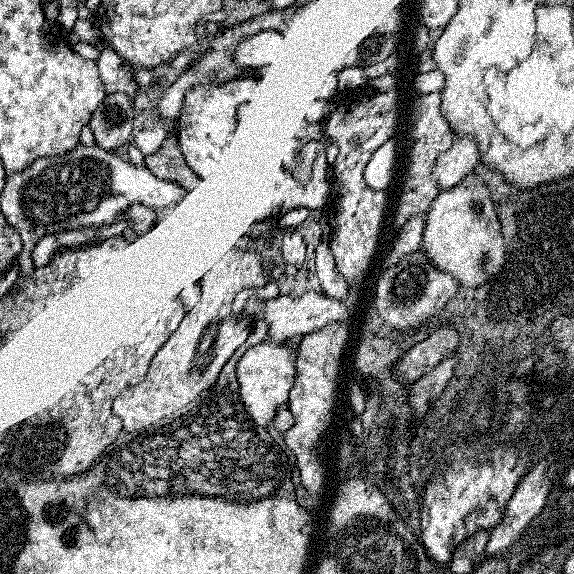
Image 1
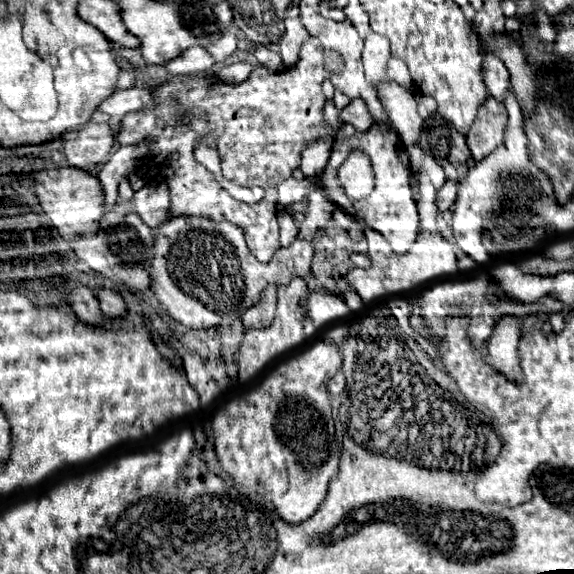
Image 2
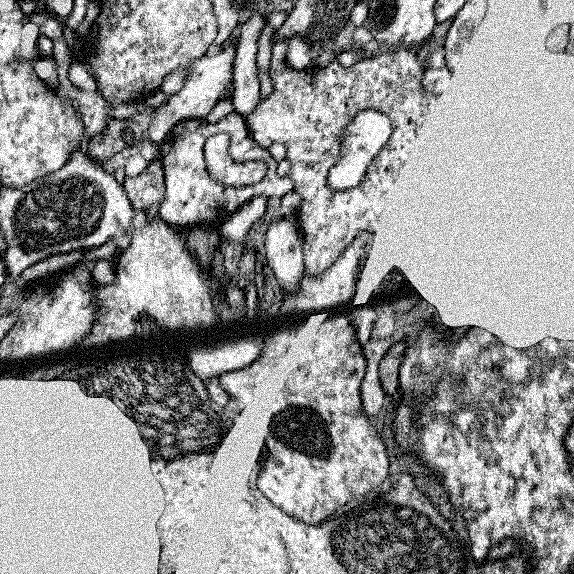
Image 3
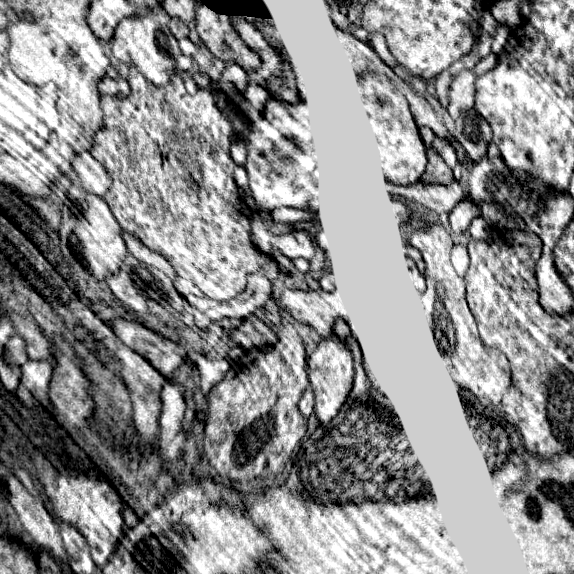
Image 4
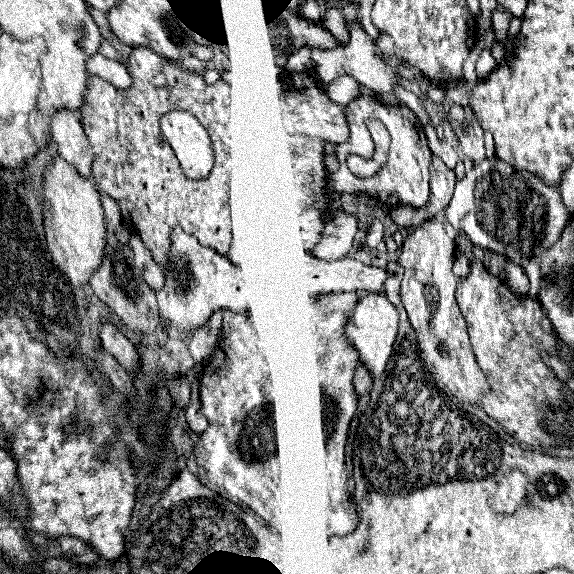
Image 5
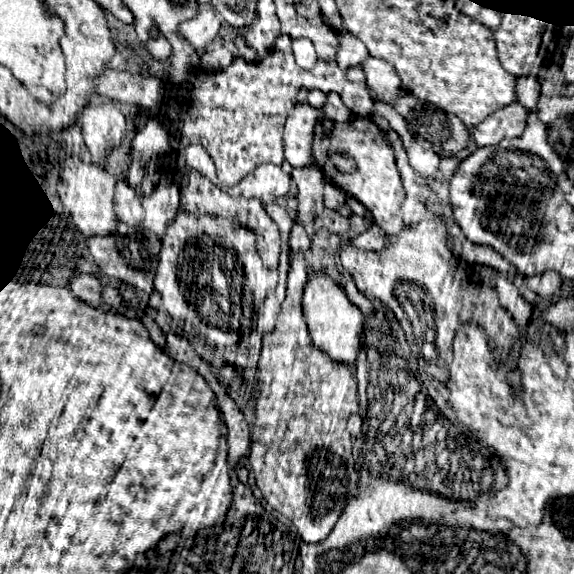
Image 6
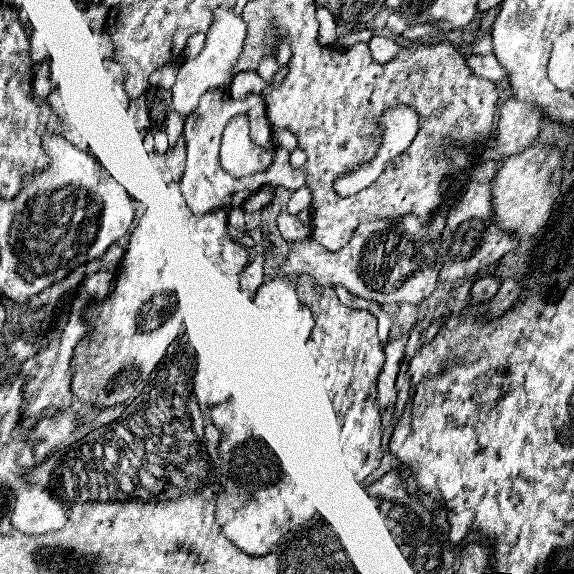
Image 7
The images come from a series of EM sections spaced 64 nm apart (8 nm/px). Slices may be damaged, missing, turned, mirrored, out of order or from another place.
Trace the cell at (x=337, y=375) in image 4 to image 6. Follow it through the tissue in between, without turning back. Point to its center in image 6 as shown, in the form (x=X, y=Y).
(x=332, y=322)

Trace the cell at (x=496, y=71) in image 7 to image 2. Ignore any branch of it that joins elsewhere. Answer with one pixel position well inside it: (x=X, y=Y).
(x=134, y=101)

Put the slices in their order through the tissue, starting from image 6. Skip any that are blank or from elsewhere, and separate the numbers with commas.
6, 2, 7, 3, 5, 1, 4

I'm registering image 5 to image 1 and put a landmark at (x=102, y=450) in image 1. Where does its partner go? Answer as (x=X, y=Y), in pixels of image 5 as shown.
(x=503, y=431)

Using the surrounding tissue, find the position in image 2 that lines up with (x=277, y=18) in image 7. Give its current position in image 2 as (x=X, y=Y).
(x=332, y=43)

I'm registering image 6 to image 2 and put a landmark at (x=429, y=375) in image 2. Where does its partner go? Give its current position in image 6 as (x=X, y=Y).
(x=440, y=408)

